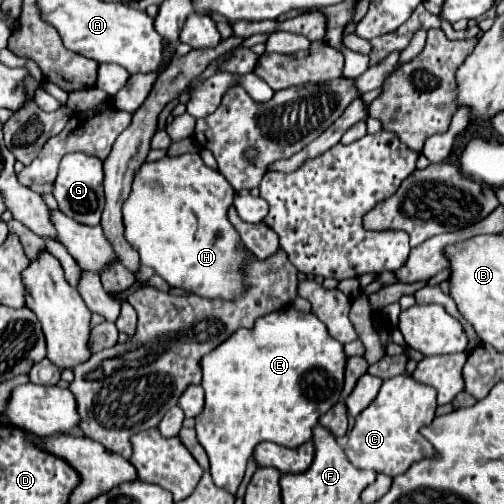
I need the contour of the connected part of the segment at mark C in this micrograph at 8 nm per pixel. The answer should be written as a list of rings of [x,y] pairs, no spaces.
[[[408,375],[386,379],[378,397],[356,417],[356,425],[348,433],[344,445],[348,461],[358,469],[396,477],[406,473],[412,463],[422,461],[424,457],[436,457],[436,449],[432,449],[432,445],[420,435],[420,429],[432,423],[436,407],[436,389],[418,383]]]

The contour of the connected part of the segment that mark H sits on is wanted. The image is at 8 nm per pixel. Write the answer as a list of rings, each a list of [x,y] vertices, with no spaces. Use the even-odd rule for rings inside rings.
[[[198,153],[164,157],[156,163],[144,163],[132,183],[132,191],[122,205],[126,239],[140,253],[140,263],[152,267],[170,287],[182,287],[208,299],[232,299],[244,291],[240,267],[244,261],[242,243],[226,217],[234,201],[232,185],[218,171],[204,165]]]

